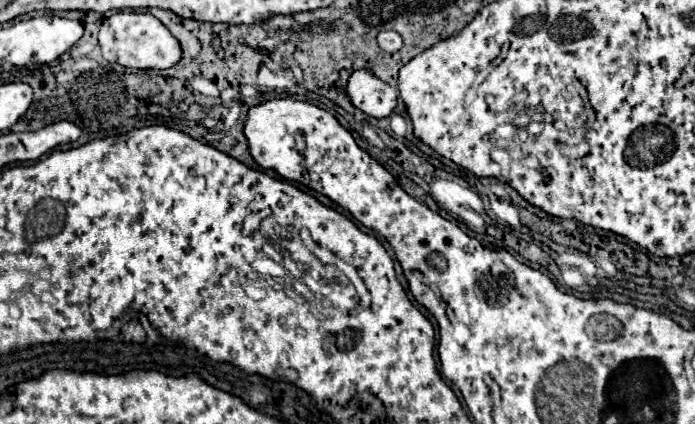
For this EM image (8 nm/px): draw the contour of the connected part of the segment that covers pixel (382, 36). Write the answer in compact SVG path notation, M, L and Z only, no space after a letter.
M380 31L378 33L378 45L380 49L384 49L386 53L394 53L398 49L402 49L404 41L396 31Z

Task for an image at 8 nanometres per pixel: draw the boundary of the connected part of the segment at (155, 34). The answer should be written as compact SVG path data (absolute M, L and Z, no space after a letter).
M120 11L102 23L98 33L104 59L130 69L170 69L182 59L180 41L152 13Z

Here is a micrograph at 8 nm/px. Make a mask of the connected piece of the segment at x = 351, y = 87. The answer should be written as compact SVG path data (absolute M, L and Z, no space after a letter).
M354 71L348 81L348 95L352 103L370 117L382 119L396 109L398 93L382 79L368 71Z

